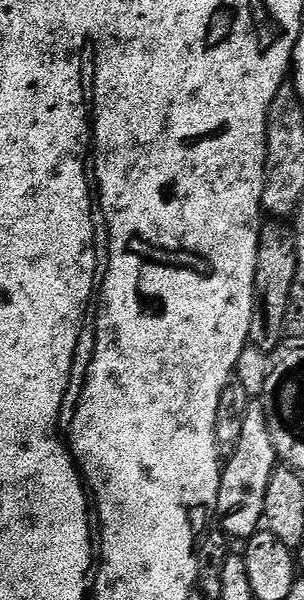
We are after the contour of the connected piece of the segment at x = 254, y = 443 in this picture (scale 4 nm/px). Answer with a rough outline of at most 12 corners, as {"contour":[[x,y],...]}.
{"contour":[[250,399],[221,469],[215,515],[244,542],[262,527],[278,466],[265,401]]}

